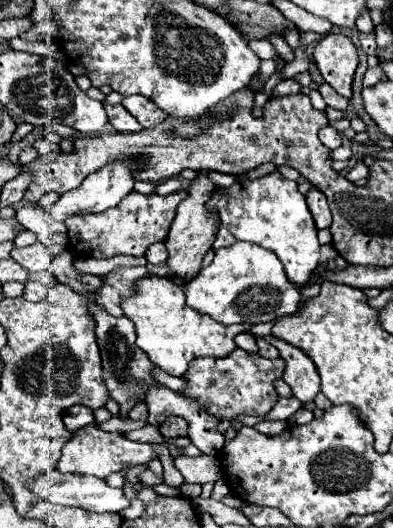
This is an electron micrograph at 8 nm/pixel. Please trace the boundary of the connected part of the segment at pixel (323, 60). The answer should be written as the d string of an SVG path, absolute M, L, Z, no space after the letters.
M327 34L321 42L317 42L313 58L325 82L331 84L341 96L351 98L353 76L359 64L357 48L353 42L343 34Z

